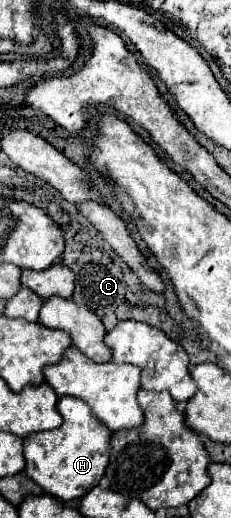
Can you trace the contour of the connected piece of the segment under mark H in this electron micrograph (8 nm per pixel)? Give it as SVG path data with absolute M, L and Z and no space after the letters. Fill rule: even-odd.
M61 396L57 409L63 416L63 424L57 430L37 432L25 438L25 474L37 482L47 494L59 498L61 502L71 502L95 488L109 466L111 432L105 422L93 416L91 408L73 396Z

